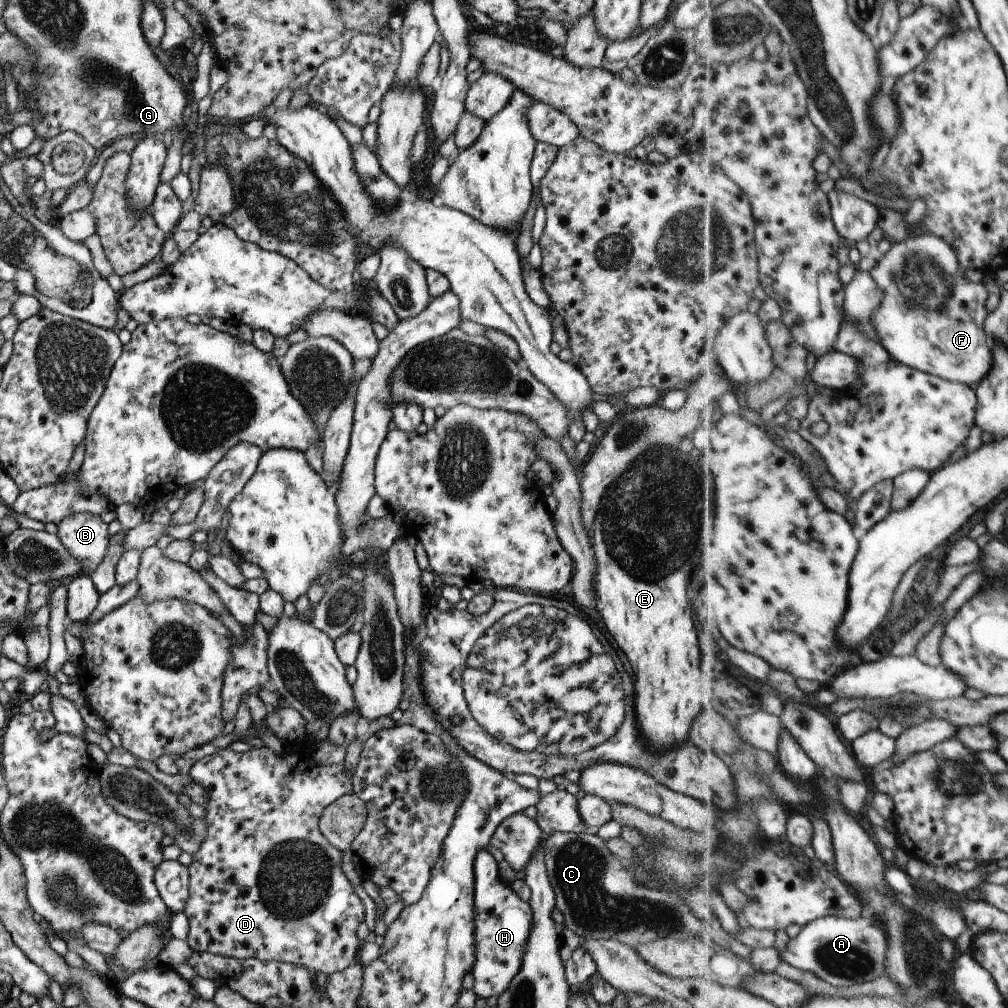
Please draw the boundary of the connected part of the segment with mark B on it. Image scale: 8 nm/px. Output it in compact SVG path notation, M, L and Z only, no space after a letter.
M69 514L56 525L56 537L73 554L83 562L85 574L90 574L103 560L108 547L109 535L107 525L93 514Z

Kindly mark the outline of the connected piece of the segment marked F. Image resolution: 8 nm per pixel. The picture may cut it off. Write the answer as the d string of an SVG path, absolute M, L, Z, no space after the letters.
M935 234L907 238L892 245L869 274L883 290L873 326L893 359L967 386L980 383L993 370L995 360L985 331L989 290L964 278L953 244Z

